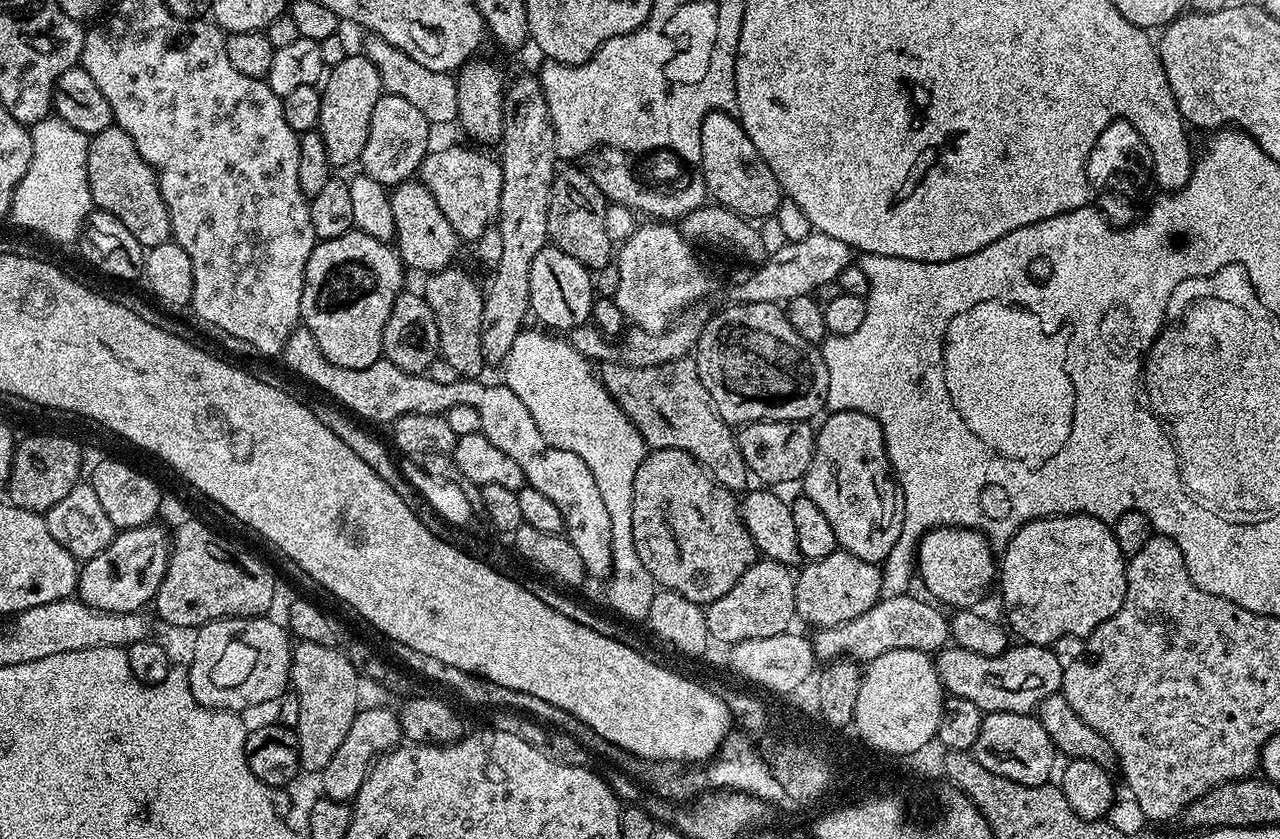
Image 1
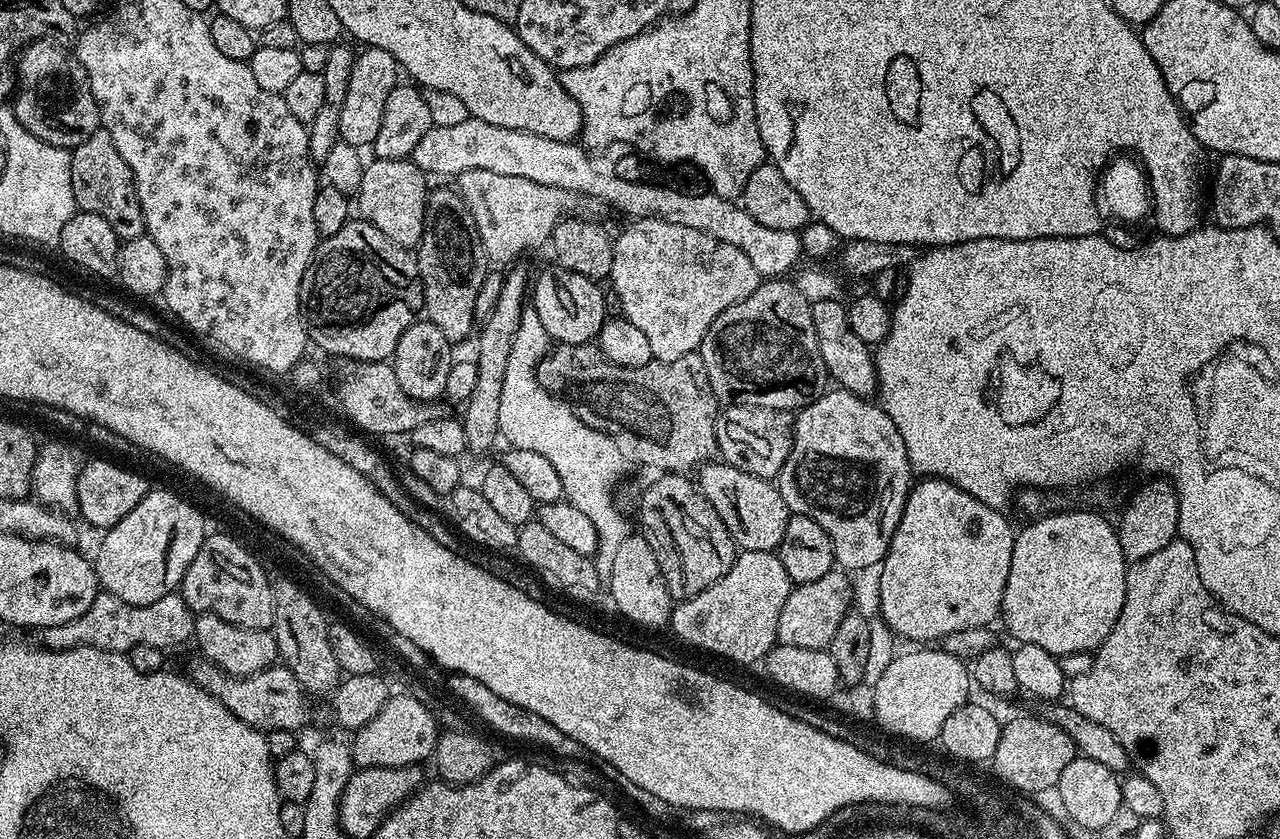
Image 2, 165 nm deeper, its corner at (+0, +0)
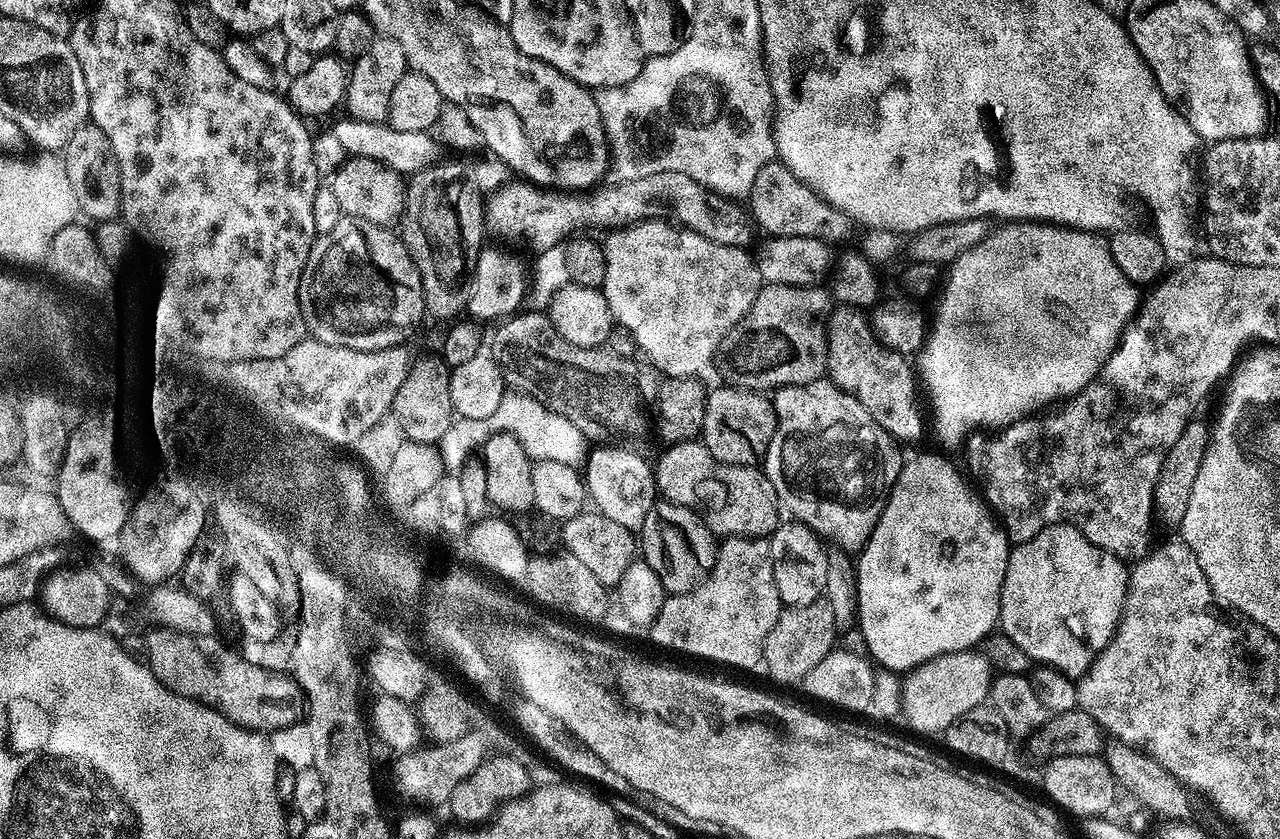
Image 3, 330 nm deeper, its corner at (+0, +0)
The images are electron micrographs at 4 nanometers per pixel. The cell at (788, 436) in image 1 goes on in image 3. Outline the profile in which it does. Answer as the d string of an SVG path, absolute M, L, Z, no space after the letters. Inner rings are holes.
M716 388L707 393L704 402L704 426L702 429L702 443L718 458L718 462L727 464L746 464L756 466L763 461L766 450L770 446L770 438L774 438L776 416L772 413L772 405L767 395L753 392L751 388Z

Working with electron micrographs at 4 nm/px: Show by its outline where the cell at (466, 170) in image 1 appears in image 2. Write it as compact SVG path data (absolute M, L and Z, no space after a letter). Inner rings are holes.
M466 170L458 177L458 191L472 216L482 250L493 265L511 265L523 252L545 247L556 223L573 211L573 193L530 182L530 178L494 174L494 170Z

